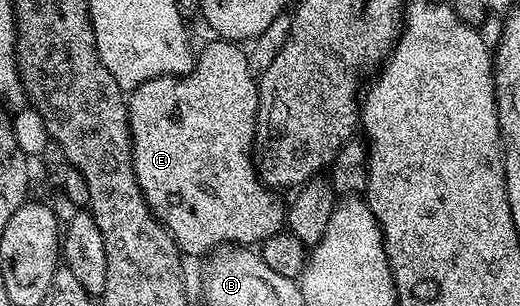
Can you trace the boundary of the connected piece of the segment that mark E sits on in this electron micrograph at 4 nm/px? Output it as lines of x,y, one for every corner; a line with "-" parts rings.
211,38
211,41
204,46
203,49
198,49
197,59
195,62
195,68
187,76
162,76
161,78
153,78
149,82
145,82
141,86
137,86
129,96
127,100
127,117
129,118
129,126
131,127
131,161
135,167
135,173
137,174
137,182
141,186
143,191
143,197
147,200
148,206
151,208
153,215
159,219
159,223
167,229
167,233
175,239
175,245
178,246
180,253
186,254
187,252
191,256
199,256
202,252
207,252
210,248
214,250
222,249
224,246
259,246
269,239
270,236
275,236
285,224
285,204
284,201
275,200
276,193
272,189
268,188
262,180
259,179
259,173
257,171
256,161
253,159
253,149
255,146
255,119
259,113
259,89
257,87
256,77
251,77
251,68
247,65
247,56
242,52
238,43
230,40
220,40
218,38

